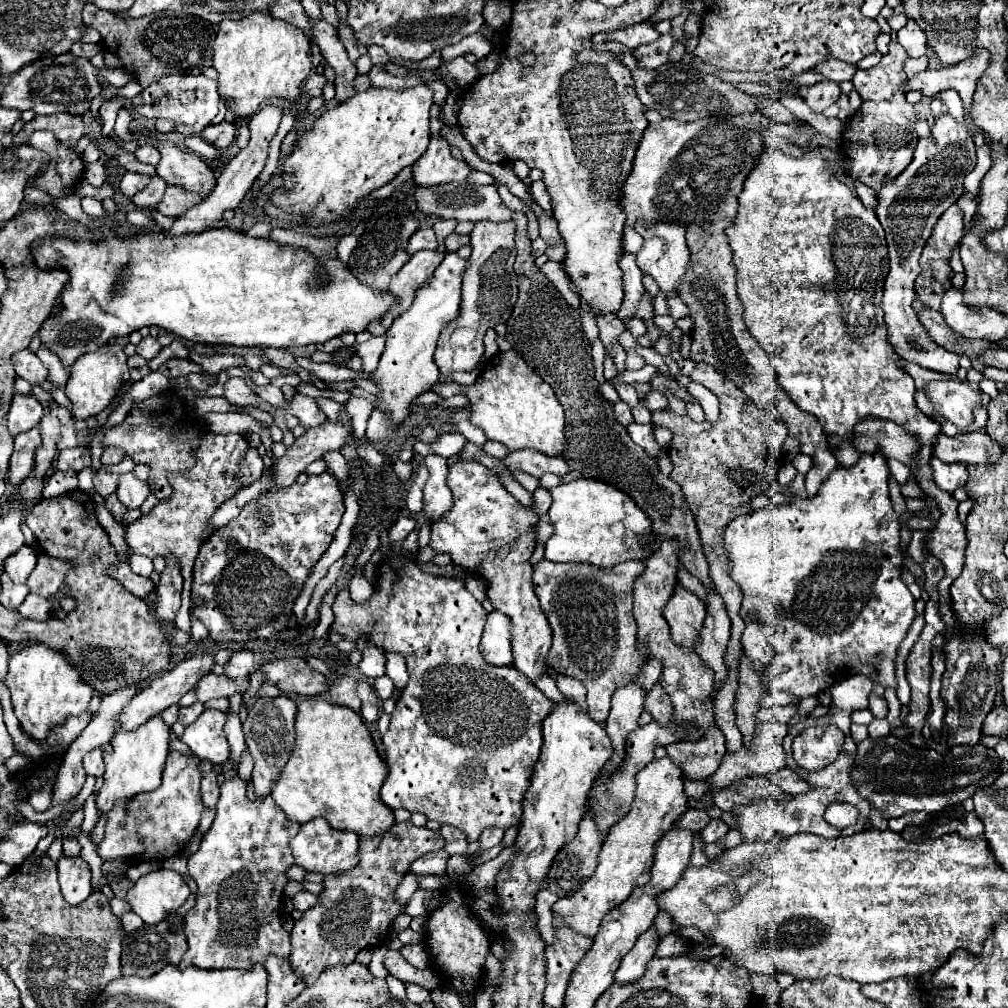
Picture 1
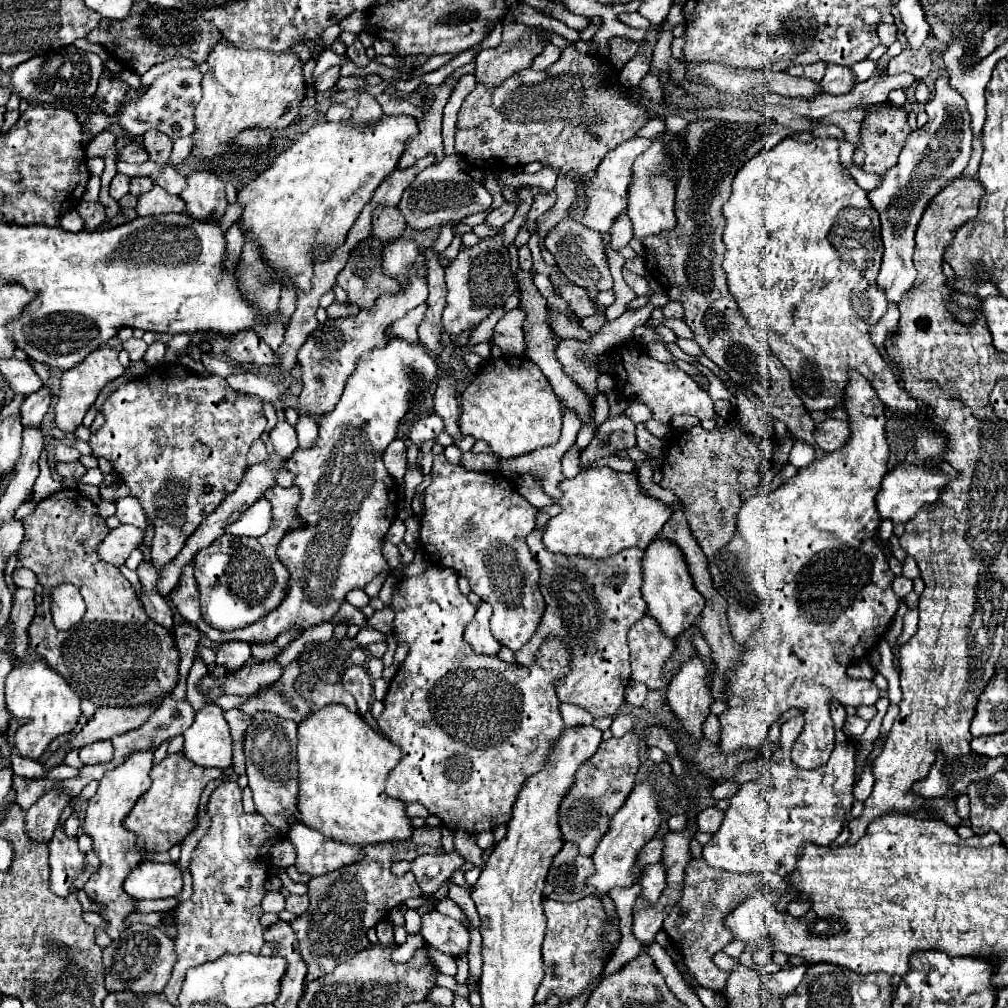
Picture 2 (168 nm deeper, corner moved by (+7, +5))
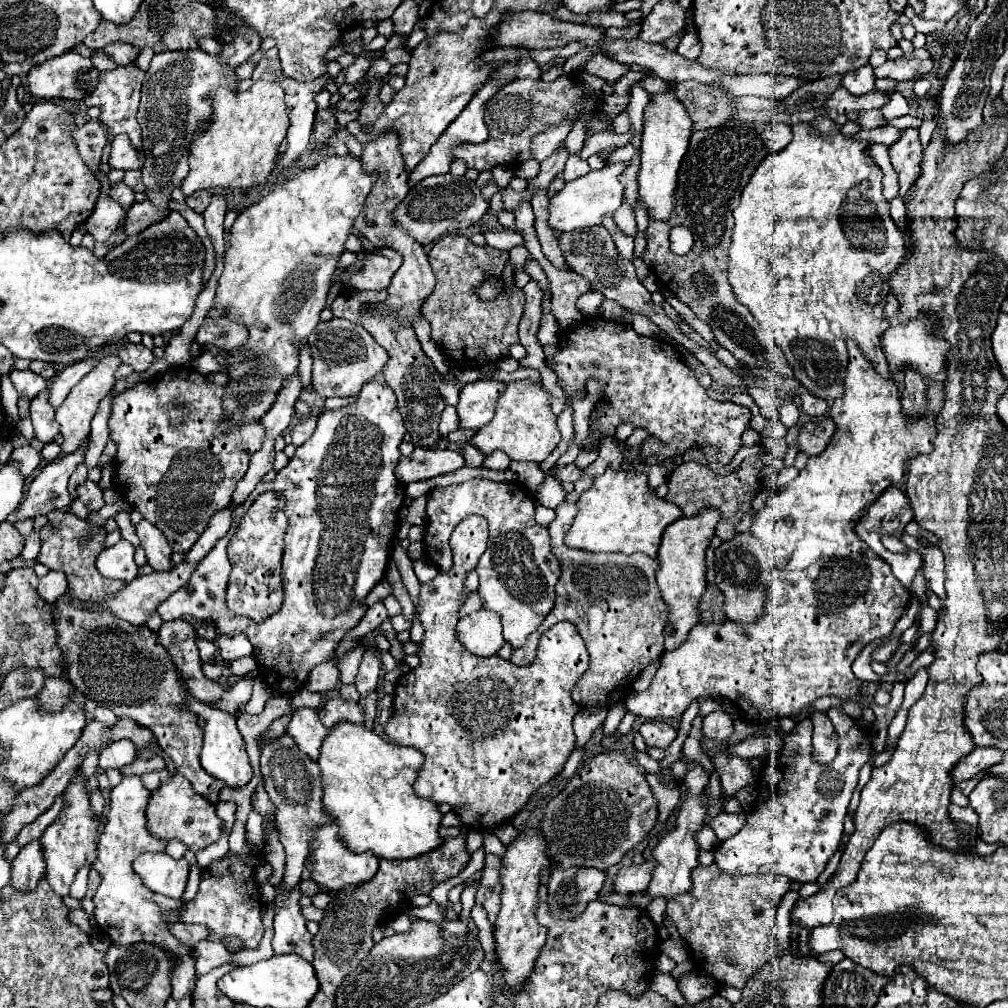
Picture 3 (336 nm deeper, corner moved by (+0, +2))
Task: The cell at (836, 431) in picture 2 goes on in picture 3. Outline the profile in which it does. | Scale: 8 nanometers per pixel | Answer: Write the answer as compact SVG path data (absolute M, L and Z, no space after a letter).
M828 416L810 418L800 426L796 446L800 448L800 452L808 456L818 456L818 452L824 452L832 436L834 436L834 422Z

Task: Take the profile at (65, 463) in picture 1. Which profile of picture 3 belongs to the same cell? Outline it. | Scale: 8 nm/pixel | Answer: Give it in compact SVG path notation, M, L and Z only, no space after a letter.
M86 480L80 488L78 488L78 498L80 502L86 504L88 512L98 512L102 506L104 506L104 500L102 500L102 490L98 488L98 484Z

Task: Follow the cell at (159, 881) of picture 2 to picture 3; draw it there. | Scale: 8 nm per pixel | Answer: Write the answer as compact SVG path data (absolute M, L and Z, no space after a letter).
M140 854L134 860L134 872L152 892L180 898L188 880L188 862L184 858L174 860L168 854Z

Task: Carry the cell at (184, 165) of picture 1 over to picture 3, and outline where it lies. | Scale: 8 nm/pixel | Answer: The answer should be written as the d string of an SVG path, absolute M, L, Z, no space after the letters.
M214 194L210 206L206 208L206 212L202 216L204 216L204 222L206 222L206 230L210 234L210 240L214 244L214 250L216 250L214 256L218 260L224 254L224 216L226 216L224 196Z

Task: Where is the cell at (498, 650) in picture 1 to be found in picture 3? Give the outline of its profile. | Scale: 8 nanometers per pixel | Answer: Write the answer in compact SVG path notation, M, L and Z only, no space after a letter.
M478 610L458 620L456 624L458 642L474 656L494 656L502 646L502 624L494 612Z

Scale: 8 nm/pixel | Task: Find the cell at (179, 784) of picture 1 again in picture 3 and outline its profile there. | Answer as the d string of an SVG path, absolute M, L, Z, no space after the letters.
M174 774L172 780L162 784L162 788L150 796L146 818L148 818L148 828L154 836L166 842L174 838L182 840L192 852L198 852L214 844L222 834L222 820L218 818L216 808L206 798L192 792L192 784L180 774Z

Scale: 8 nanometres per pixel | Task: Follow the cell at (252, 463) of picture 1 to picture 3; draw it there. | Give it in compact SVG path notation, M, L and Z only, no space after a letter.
M174 366L170 370L166 370L164 374L152 378L150 382L144 382L144 384L138 384L122 394L118 394L112 402L112 416L110 416L110 438L116 442L116 458L114 458L114 464L116 464L116 486L118 486L118 492L124 494L124 498L148 520L152 522L158 530L164 532L164 536L168 538L170 546L174 552L188 552L194 542L202 536L202 532L206 530L210 518L224 510L228 504L230 504L230 496L236 488L236 482L246 474L248 470L248 462L250 462L250 456L262 446L262 424L260 422L252 422L248 426L242 426L240 430L234 428L230 434L220 434L218 432L218 424L222 420L222 394L224 394L224 386L214 386L210 382L206 382L202 378L202 374L198 374L194 368L184 368L184 366Z

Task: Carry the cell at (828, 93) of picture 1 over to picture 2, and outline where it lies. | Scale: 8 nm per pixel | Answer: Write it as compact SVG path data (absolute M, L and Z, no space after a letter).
M831 65L831 69L827 69L825 77L819 83L821 91L827 95L849 93L853 85L855 85L855 79L851 75L851 69L843 69L841 65Z

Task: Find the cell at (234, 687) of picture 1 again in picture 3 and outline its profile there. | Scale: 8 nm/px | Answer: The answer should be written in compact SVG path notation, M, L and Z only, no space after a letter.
M300 708L290 724L288 724L288 734L294 738L294 742L298 744L298 748L308 754L314 762L318 760L320 756L320 746L322 742L326 740L328 732L326 728L322 726L318 714L310 708Z

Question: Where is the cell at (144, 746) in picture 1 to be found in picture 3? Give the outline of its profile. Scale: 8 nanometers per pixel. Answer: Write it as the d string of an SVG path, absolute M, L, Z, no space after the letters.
M124 776L118 786L112 788L110 796L110 810L106 816L104 830L98 840L98 860L94 862L94 868L98 870L102 884L94 894L94 918L98 922L100 930L106 930L104 934L114 946L126 946L134 942L148 942L164 948L174 956L174 968L170 976L172 984L172 996L174 1000L182 1000L184 996L192 996L196 988L196 956L194 948L182 944L168 926L172 922L180 922L180 908L186 904L184 898L174 900L162 894L150 892L142 880L132 870L132 860L144 852L164 852L166 842L158 840L150 834L146 828L146 806L150 800L150 792L144 788L140 776Z

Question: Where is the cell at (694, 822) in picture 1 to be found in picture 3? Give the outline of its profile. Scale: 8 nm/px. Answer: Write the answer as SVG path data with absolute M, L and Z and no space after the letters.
M646 860L642 866L636 866L636 864L624 866L614 878L612 892L631 895L646 891L652 880L652 870L654 870L654 860Z

